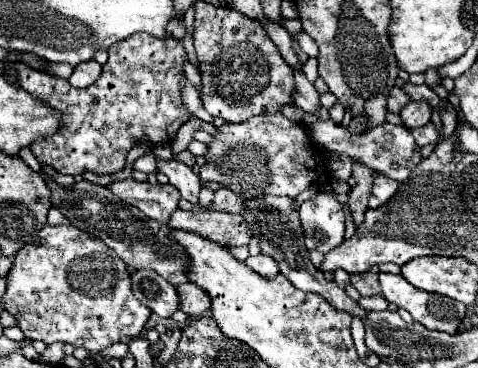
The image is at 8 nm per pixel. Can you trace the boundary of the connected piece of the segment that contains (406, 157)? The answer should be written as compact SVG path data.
M317 121L311 127L311 137L313 143L325 151L341 153L347 155L353 161L361 161L365 167L371 167L375 173L383 173L399 183L403 183L409 173L421 163L421 153L415 141L411 139L411 131L401 127L401 125L391 125L383 123L383 127L375 127L371 131L361 131L361 133L351 133L349 129L337 125L335 121Z

